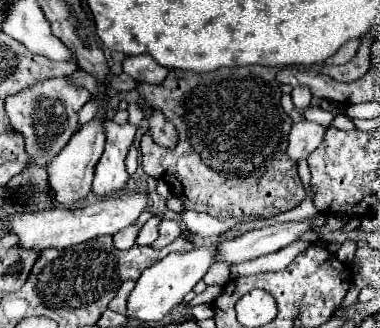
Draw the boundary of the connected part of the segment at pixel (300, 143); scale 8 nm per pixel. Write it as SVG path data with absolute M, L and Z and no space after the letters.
M300 121L294 123L290 129L290 141L288 141L288 157L292 161L308 159L308 155L322 143L326 127L312 123L312 121Z

